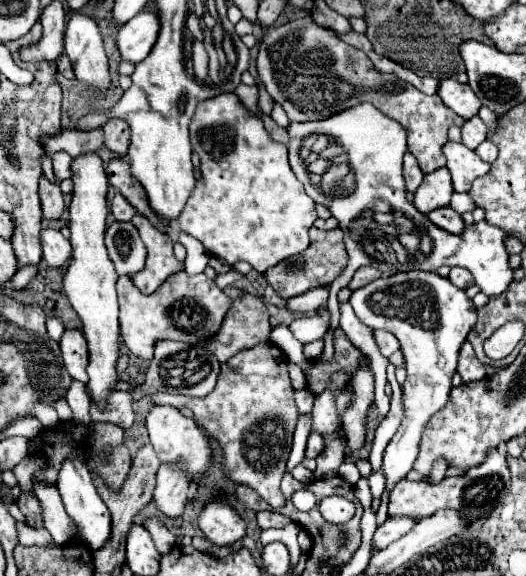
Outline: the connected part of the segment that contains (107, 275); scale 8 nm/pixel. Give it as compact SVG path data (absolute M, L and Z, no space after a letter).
M84 153L80 157L72 159L72 203L70 203L70 245L72 245L72 257L64 273L64 285L62 291L66 293L70 305L78 313L82 321L82 333L88 341L88 395L90 401L104 411L108 407L108 397L112 395L118 373L116 373L116 361L120 357L120 329L118 329L118 299L116 299L116 279L118 273L112 265L112 259L108 257L106 245L104 245L104 231L106 231L106 193L108 193L108 175L104 169L104 161L98 153Z

